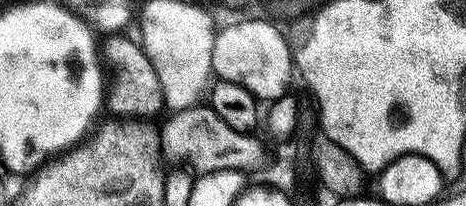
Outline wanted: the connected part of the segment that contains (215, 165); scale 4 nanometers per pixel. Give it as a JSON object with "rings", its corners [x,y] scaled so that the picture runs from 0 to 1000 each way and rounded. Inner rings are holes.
{"rings":[[[446,505],[406,515],[399,534],[365,549],[361,568],[363,578],[345,612],[345,748],[358,782],[373,786],[373,811],[395,816],[429,854],[481,825],[539,835],[543,811],[552,806],[552,786],[560,786],[560,714],[569,689],[552,709],[552,694],[562,680],[558,665],[541,646],[504,641],[504,621],[494,621],[481,583],[470,583],[470,563],[461,563],[461,544]]]}

